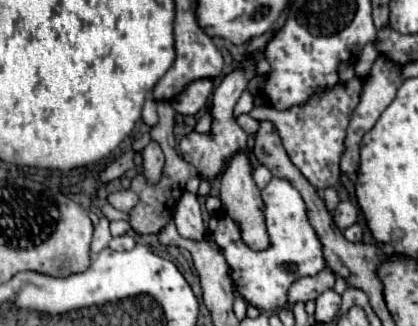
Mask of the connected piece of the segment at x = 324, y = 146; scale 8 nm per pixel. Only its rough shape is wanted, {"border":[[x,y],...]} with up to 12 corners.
{"border":[[364,79],[310,95],[278,111],[290,161],[322,193],[340,181],[350,113]]}

